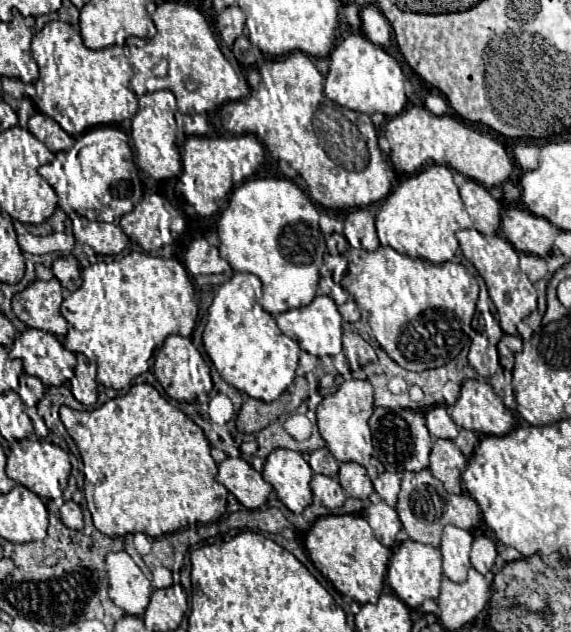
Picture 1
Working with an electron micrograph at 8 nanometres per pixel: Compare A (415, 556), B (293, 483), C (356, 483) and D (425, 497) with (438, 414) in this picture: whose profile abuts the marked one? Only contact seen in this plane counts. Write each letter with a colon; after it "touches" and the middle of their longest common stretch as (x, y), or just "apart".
A: apart
B: apart
C: apart
D: apart

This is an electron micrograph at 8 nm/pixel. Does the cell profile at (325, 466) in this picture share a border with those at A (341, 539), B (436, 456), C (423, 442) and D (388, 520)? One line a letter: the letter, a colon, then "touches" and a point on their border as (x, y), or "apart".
A: apart
B: apart
C: apart
D: apart

